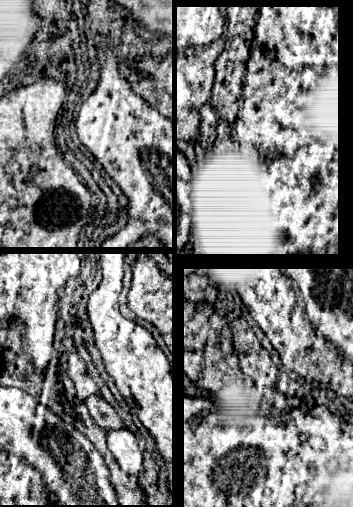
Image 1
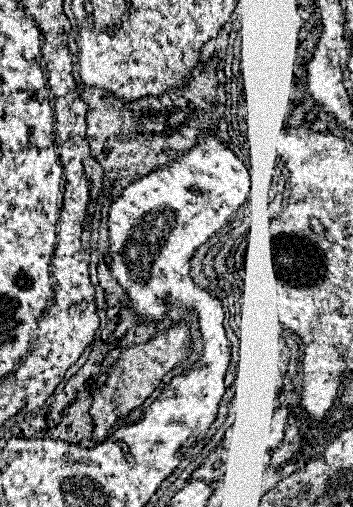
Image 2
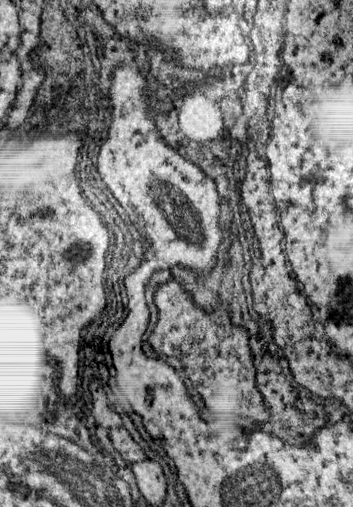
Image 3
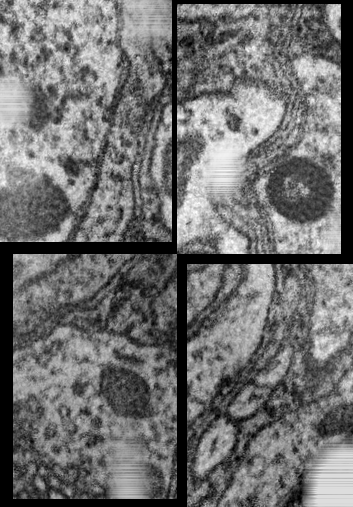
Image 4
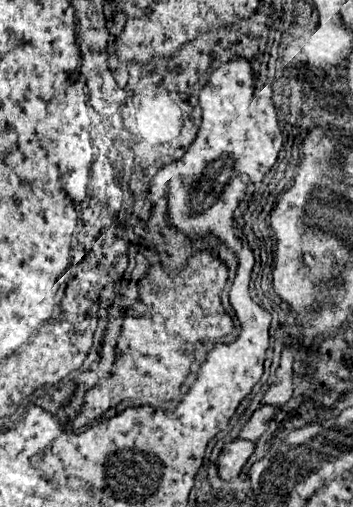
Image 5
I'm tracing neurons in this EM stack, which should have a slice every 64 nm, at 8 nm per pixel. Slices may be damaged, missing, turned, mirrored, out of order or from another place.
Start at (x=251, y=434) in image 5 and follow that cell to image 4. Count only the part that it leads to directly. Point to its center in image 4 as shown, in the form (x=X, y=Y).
(x=248, y=400)

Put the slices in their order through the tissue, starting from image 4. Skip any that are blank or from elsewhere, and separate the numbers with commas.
4, 2, 1, 3, 5

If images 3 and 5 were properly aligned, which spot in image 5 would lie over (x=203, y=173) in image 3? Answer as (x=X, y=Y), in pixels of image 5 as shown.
(x=157, y=177)

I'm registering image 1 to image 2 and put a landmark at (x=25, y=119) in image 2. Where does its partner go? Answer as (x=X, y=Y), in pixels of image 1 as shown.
(x=273, y=76)

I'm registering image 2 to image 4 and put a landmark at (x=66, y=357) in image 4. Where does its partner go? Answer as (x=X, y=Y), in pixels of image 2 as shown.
(x=22, y=469)

